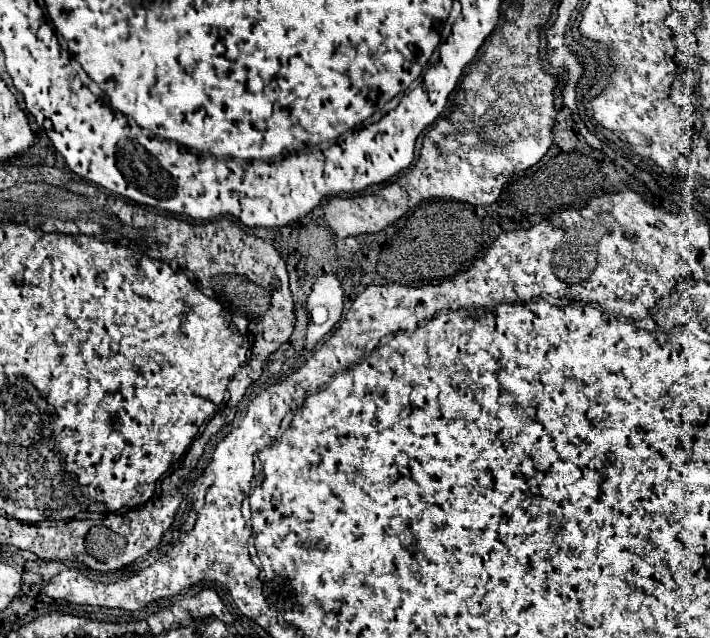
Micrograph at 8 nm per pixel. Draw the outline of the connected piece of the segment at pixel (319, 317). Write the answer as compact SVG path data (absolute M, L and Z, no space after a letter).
M332 274L320 276L314 282L306 302L310 321L304 350L312 350L316 342L320 342L334 328L334 324L342 316L342 304L344 304L344 290L338 278Z

